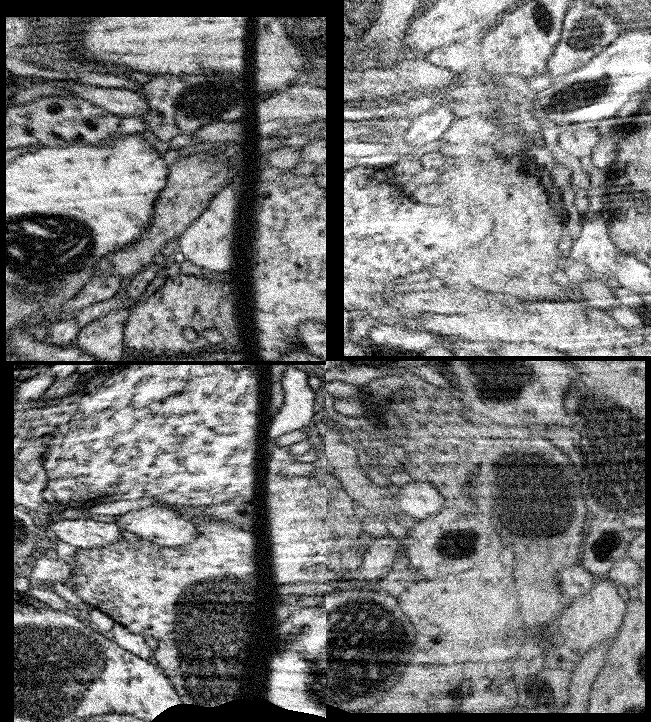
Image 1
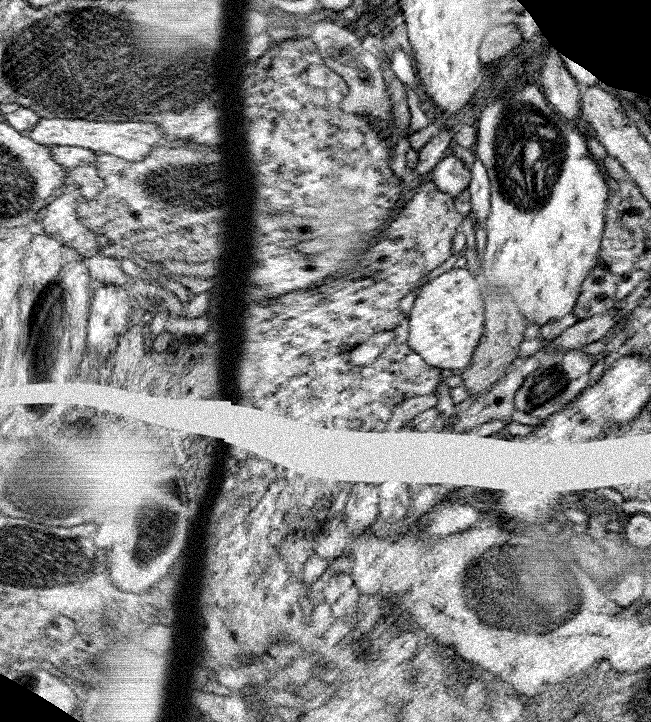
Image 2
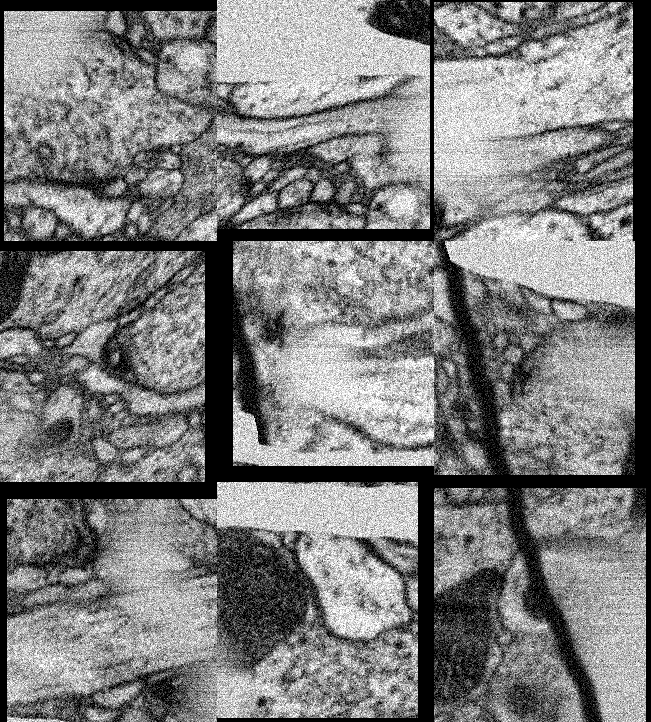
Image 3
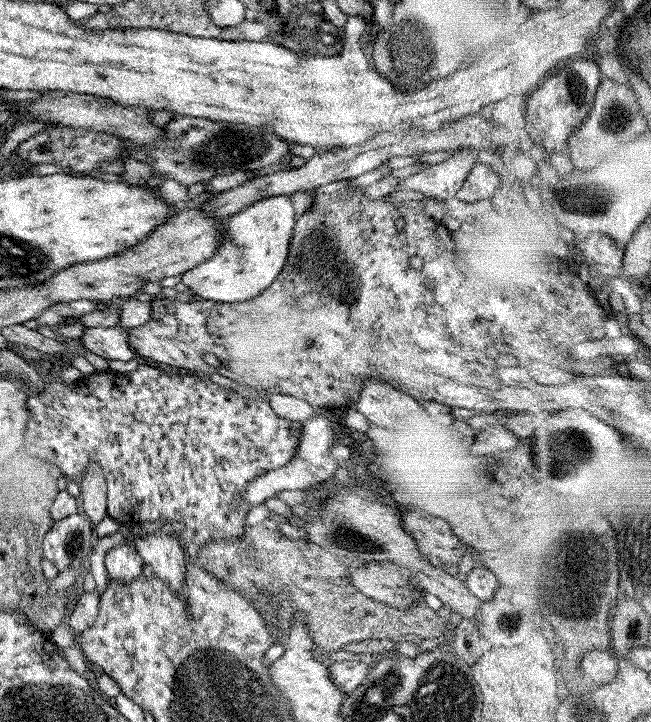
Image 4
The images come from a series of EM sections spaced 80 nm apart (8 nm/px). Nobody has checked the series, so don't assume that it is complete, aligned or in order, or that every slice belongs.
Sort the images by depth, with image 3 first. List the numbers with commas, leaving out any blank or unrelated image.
3, 4, 1, 2

